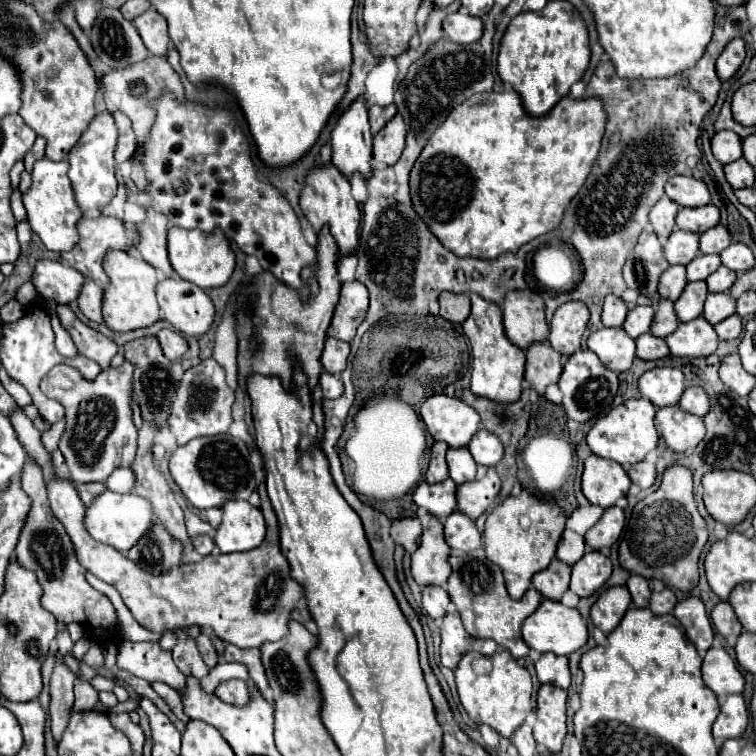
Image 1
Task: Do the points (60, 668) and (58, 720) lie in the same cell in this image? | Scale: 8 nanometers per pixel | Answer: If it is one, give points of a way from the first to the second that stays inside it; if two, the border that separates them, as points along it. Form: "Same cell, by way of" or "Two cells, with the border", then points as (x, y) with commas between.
Same cell, by way of (57, 719)

